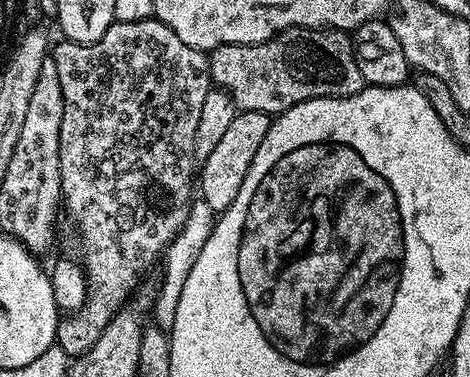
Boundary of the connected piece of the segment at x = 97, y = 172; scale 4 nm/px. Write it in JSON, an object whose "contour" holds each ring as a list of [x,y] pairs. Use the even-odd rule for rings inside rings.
{"contour":[[[156,18],[140,20],[139,22],[123,22],[122,20],[118,20],[107,30],[107,34],[103,34],[103,38],[99,38],[90,44],[76,44],[74,40],[66,39],[62,39],[60,43],[61,44],[54,43],[52,45],[51,58],[55,62],[55,70],[59,70],[59,86],[63,86],[63,126],[59,126],[59,170],[61,171],[61,195],[63,197],[64,211],[69,211],[69,216],[75,223],[77,223],[77,232],[81,235],[81,254],[85,258],[85,260],[83,259],[83,269],[85,271],[88,288],[86,290],[86,301],[83,302],[83,306],[79,307],[77,312],[62,315],[60,319],[58,319],[55,346],[59,350],[63,350],[63,354],[67,354],[70,358],[76,358],[83,354],[87,354],[87,350],[91,350],[91,346],[95,346],[95,342],[99,342],[99,334],[103,334],[103,330],[107,330],[107,326],[111,322],[113,315],[115,315],[116,312],[122,311],[122,309],[126,307],[125,299],[127,299],[133,291],[133,295],[138,291],[139,285],[142,283],[142,281],[140,282],[141,275],[143,275],[153,263],[156,265],[158,261],[162,259],[165,249],[168,248],[171,241],[177,237],[179,230],[183,230],[183,222],[187,222],[189,208],[195,199],[195,161],[193,158],[193,155],[195,154],[195,129],[199,127],[199,114],[203,111],[203,98],[207,98],[207,94],[211,87],[211,81],[209,78],[208,55],[199,50],[195,50],[191,46],[187,46],[187,42],[183,42],[179,38],[179,34],[175,34],[175,30],[171,30],[162,20]]]}

